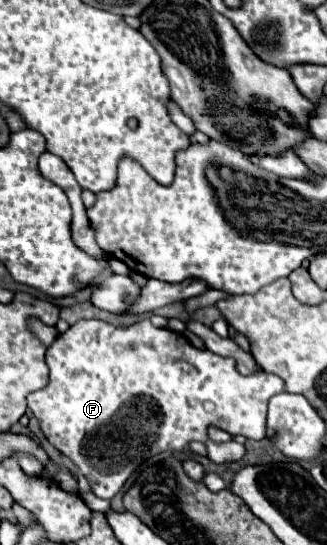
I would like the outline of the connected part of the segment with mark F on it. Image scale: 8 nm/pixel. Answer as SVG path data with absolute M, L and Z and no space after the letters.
M81 319L75 325L71 325L65 333L57 335L53 345L45 353L45 361L47 361L47 367L49 367L49 383L41 391L35 391L35 393L27 395L27 407L39 419L39 425L41 425L45 437L49 439L49 443L53 447L57 447L63 455L67 455L77 465L77 469L87 477L89 485L93 487L93 493L97 497L101 497L101 499L111 499L115 493L119 493L121 487L125 485L125 481L149 457L153 457L157 453L163 453L163 451L187 453L189 445L193 441L207 443L209 441L209 437L207 437L207 429L209 427L219 427L219 429L223 429L223 431L227 431L231 435L243 435L243 437L249 437L249 439L263 439L265 437L267 401L273 395L285 391L285 385L283 385L283 381L279 377L275 377L271 373L265 373L265 371L257 371L257 373L245 377L245 375L241 375L235 369L235 361L227 361L227 357L219 357L219 355L211 353L209 349L201 351L201 349L193 347L185 335L169 331L169 329L159 329L149 319L141 319L141 321L133 323L133 325L121 325L121 327L115 327L115 325L111 325L107 321L101 321L101 319Z

